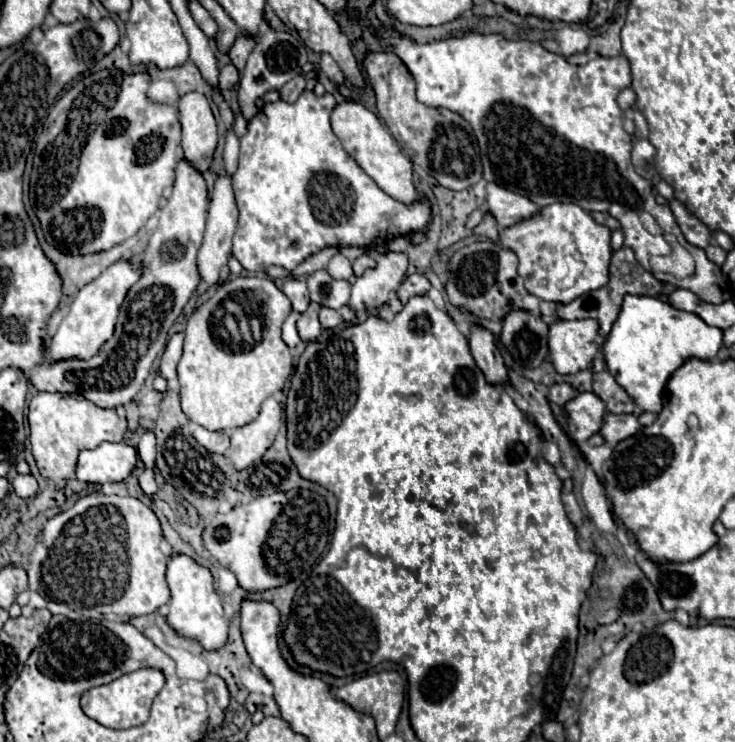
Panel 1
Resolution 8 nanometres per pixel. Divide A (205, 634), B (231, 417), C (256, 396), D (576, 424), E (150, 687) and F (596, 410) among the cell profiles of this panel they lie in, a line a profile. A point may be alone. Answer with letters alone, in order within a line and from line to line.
A
B C
D F
E

